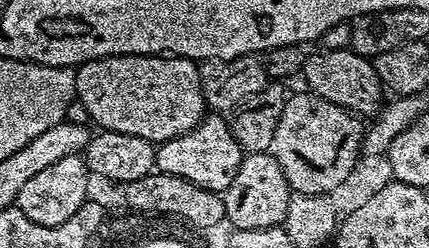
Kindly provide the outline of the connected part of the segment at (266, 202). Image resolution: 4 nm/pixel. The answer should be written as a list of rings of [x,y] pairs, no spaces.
[[[269,151],[248,153],[238,168],[237,178],[233,179],[233,183],[222,194],[224,216],[234,230],[278,228],[288,213],[288,203],[292,196],[293,191],[275,156]]]

